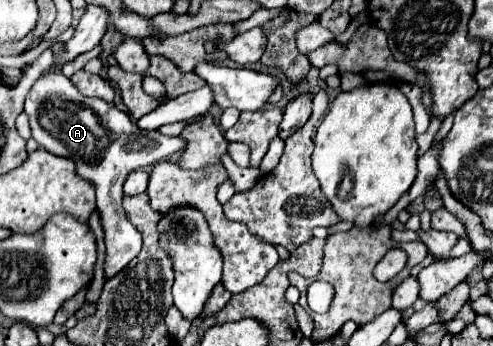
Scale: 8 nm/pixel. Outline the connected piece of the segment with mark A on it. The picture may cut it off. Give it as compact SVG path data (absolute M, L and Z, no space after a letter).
M62 73L42 75L26 95L24 111L30 117L32 137L38 141L38 145L54 155L74 159L78 175L96 185L96 201L106 241L104 275L114 277L140 253L142 247L142 237L126 219L122 209L124 179L130 171L178 153L184 147L184 141L178 137L174 139L160 135L158 131L142 131L124 111L116 109L104 99L86 99Z

